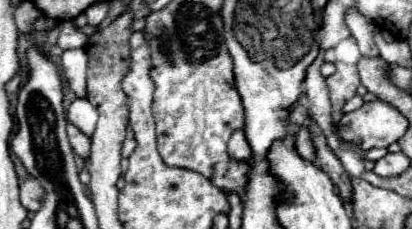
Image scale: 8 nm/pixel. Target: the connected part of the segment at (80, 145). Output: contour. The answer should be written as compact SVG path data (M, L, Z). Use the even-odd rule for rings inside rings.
M67 125L67 135L69 135L69 143L71 143L73 151L75 151L79 157L87 159L87 157L89 157L91 139L85 137L81 131L77 131L77 127L73 127L73 125Z

